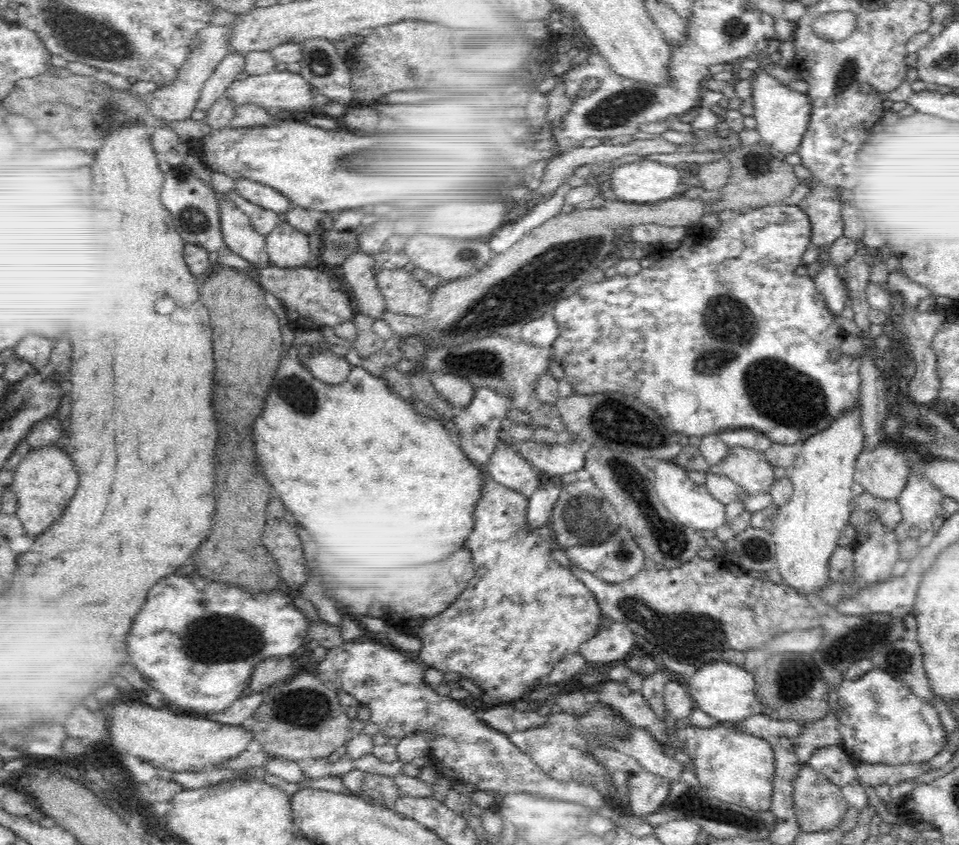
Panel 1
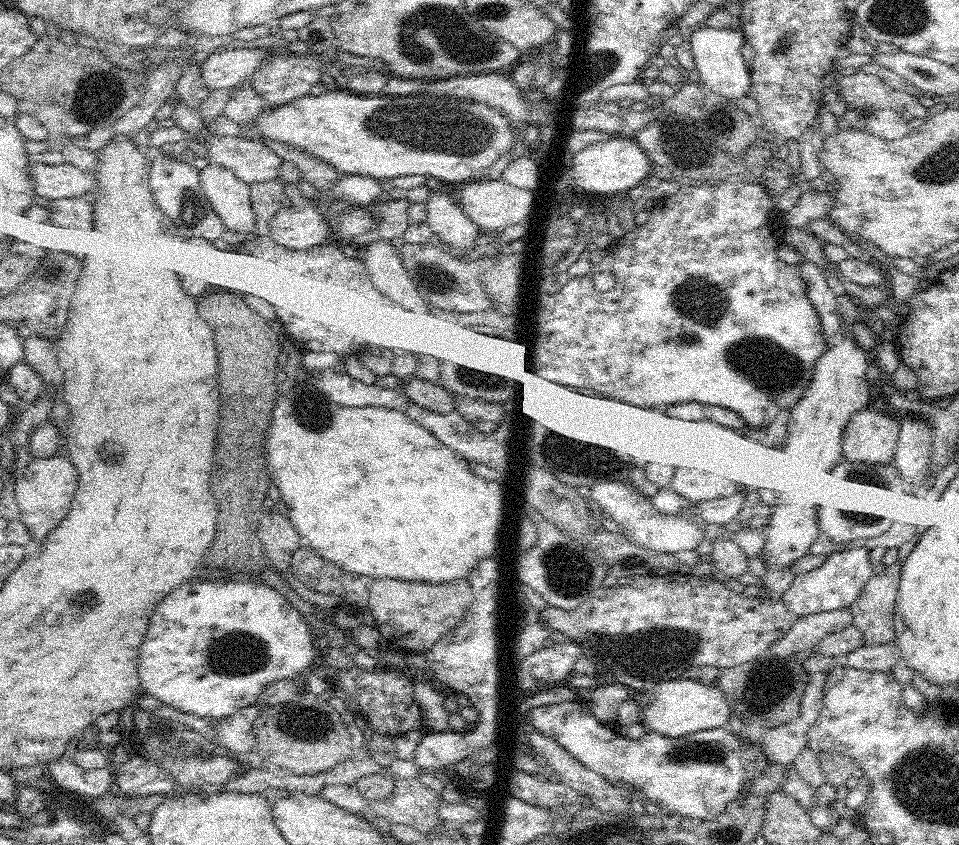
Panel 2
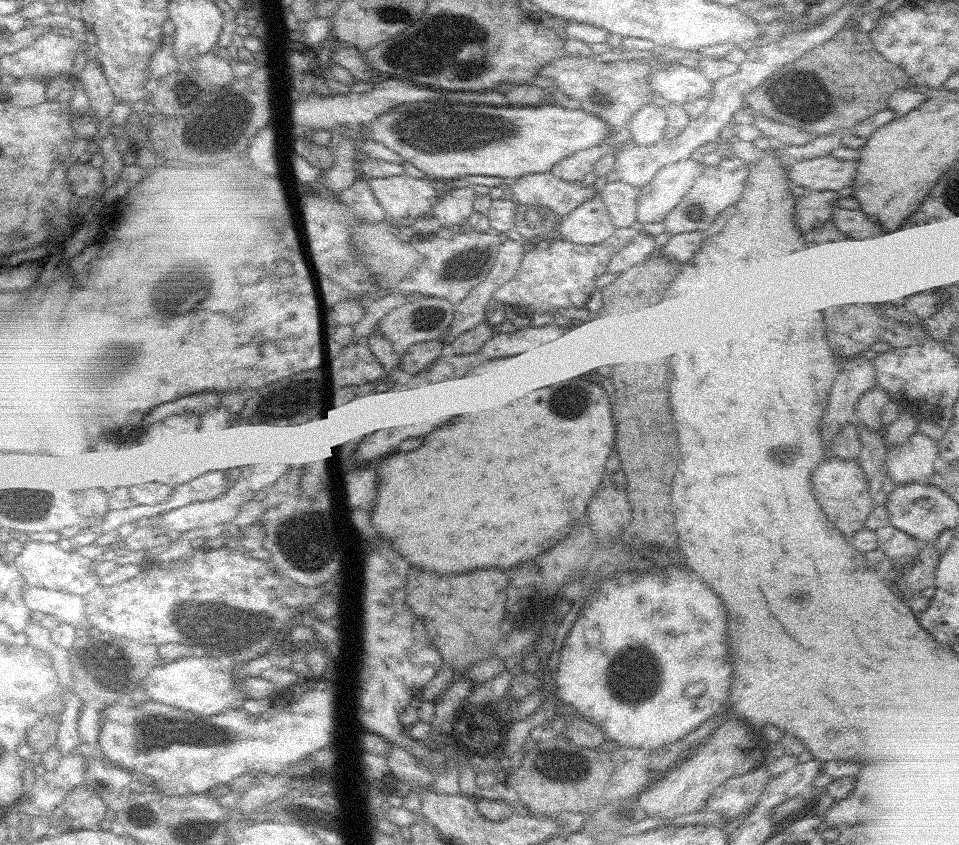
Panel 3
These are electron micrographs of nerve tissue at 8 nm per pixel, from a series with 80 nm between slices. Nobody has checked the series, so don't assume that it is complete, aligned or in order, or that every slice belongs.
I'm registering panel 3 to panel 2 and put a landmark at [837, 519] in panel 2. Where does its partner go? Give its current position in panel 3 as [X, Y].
[46, 511]

